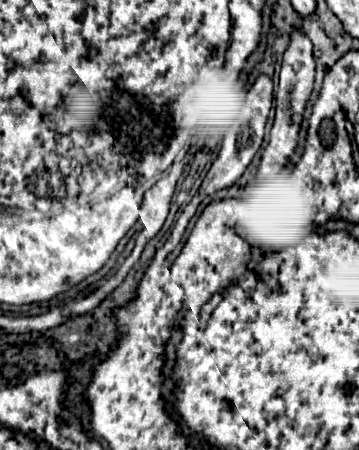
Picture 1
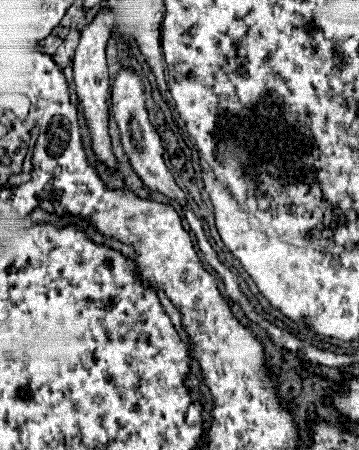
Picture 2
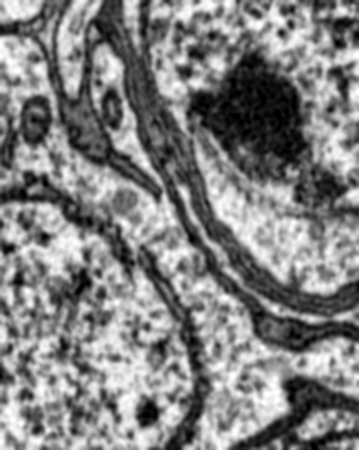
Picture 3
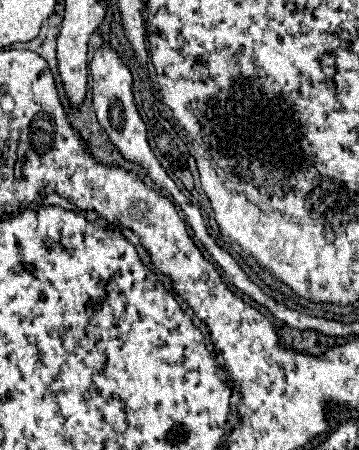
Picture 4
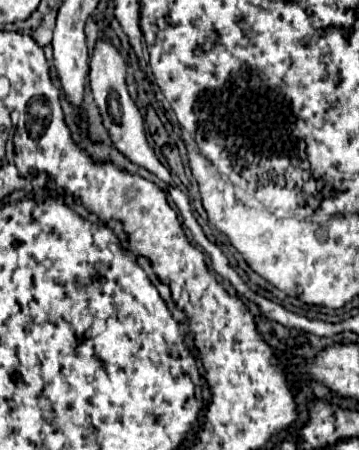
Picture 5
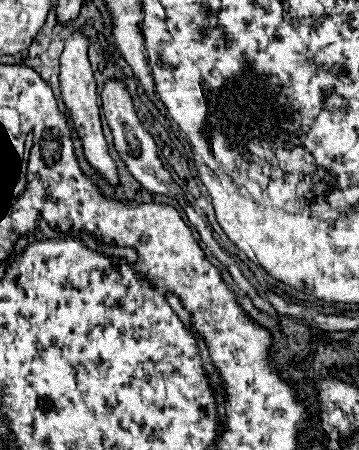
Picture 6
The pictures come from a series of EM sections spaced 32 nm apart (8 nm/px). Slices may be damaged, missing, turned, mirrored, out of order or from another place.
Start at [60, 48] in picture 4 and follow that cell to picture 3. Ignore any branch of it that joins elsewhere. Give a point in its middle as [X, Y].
[86, 2]

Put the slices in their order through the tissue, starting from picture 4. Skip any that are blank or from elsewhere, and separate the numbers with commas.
4, 3, 5, 2, 6, 1

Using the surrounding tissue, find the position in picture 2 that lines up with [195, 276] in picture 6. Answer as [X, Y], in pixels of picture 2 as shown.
[188, 282]

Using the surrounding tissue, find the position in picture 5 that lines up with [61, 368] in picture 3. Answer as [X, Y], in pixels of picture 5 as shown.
[76, 365]

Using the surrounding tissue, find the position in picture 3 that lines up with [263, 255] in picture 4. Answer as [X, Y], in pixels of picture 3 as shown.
[252, 243]

